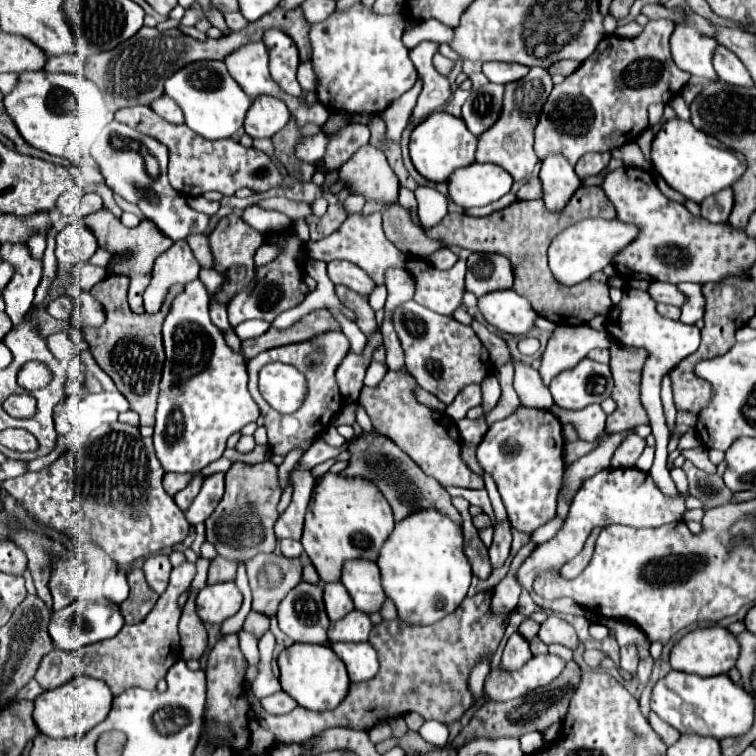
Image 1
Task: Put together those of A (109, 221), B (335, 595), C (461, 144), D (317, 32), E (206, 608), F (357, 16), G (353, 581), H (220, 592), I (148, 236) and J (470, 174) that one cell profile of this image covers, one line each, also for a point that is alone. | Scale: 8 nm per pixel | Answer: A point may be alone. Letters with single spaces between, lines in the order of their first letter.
A I
B
C
D F
E H
G
J

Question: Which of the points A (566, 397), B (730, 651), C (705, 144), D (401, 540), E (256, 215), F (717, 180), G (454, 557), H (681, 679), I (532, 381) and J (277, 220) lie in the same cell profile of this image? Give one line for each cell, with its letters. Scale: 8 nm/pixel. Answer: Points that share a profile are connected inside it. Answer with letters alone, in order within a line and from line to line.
A
B
C F
D G
E J
H
I

